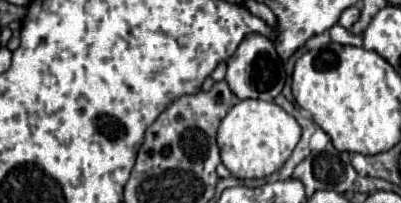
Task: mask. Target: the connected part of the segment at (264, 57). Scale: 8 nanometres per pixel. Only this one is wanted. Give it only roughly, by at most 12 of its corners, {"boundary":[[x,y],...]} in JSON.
{"boundary":[[251,33],[227,59],[239,99],[273,101],[285,67],[269,37]]}

